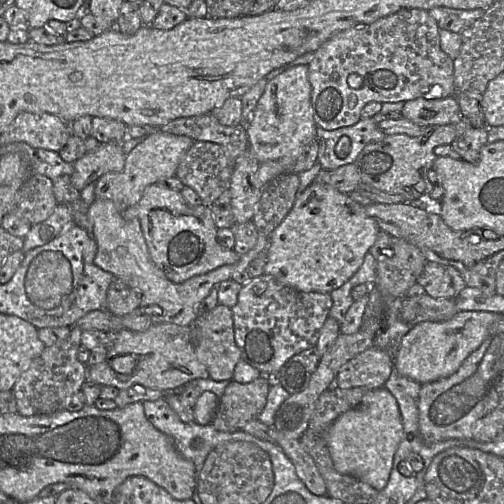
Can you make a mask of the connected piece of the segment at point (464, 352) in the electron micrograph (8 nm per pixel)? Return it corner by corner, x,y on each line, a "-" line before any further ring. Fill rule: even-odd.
459,311
447,321
424,321
414,325
402,338
395,357
395,368
419,384
434,382
454,374
463,361
480,347
499,314

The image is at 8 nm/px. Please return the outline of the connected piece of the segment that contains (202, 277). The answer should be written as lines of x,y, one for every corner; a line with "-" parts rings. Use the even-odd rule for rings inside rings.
95,199
88,208
88,217
92,223
97,252
94,263
104,271
110,272
115,279
121,279
140,295
140,306
158,305
161,307
159,322
190,326
198,317
201,301
212,287
247,269
249,263
266,252
270,236
258,232
255,246
246,254
240,255
237,262
226,264
203,274
195,275
181,283
170,281
163,271
152,261
138,218
126,220
112,200

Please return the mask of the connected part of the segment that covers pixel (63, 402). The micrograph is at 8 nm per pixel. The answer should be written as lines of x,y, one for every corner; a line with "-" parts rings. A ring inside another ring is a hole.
77,325
72,326
66,339
45,347
40,356
21,374
12,388
18,414
29,417
64,410
73,395
82,389
86,381
86,364
77,358
82,331

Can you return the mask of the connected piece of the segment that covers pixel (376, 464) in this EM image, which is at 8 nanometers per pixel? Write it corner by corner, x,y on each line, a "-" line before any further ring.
385,388
369,390
354,408
341,414
327,432
334,468
383,490
390,478
394,455
403,437
403,423
395,397

